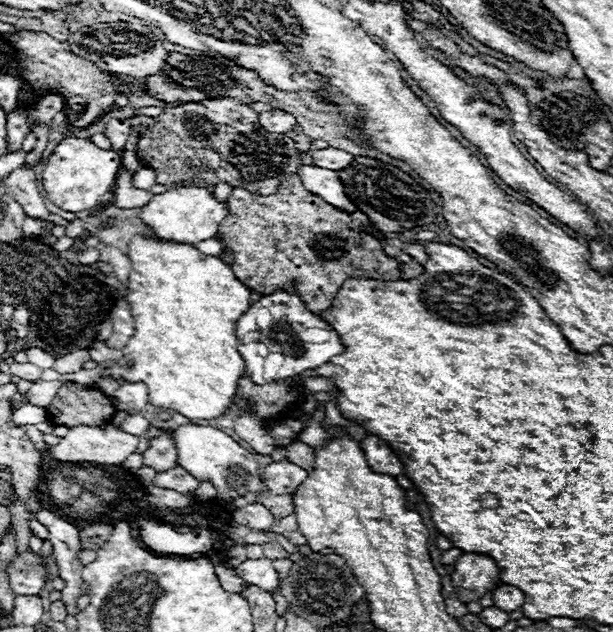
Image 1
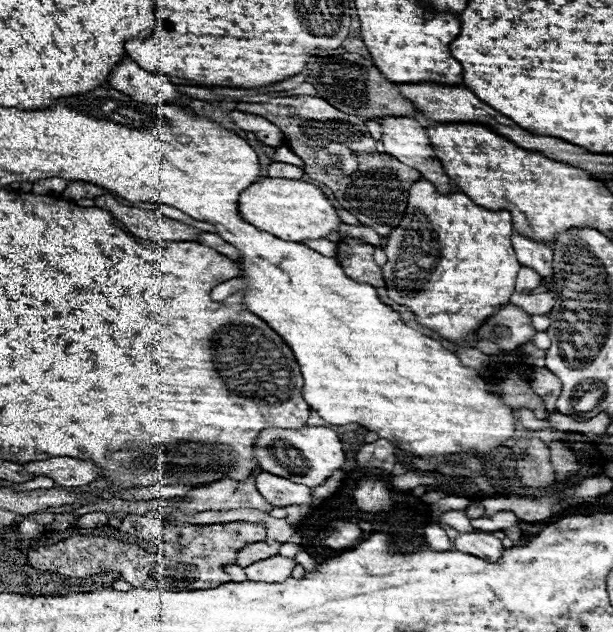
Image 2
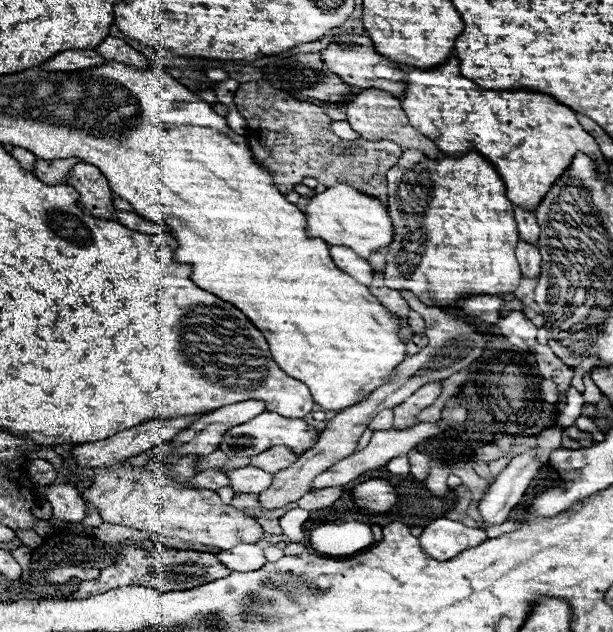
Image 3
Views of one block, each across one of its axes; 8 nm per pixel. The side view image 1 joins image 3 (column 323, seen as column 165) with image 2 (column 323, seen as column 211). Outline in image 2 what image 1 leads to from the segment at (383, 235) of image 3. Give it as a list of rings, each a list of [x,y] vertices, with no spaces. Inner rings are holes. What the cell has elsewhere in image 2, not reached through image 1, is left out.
[[[262,178],[240,194],[238,210],[240,216],[258,230],[276,234],[278,238],[290,242],[326,238],[328,234],[338,232],[338,228],[342,226],[342,220],[338,218],[338,212],[326,198],[326,194],[318,186],[308,184],[304,180]]]

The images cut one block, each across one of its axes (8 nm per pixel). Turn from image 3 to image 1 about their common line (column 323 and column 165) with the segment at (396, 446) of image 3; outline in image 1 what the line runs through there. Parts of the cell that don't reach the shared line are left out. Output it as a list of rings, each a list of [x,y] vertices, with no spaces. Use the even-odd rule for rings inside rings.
[[[176,466],[176,468],[172,468],[170,472],[156,474],[154,484],[160,486],[160,488],[176,490],[176,492],[180,492],[180,494],[188,494],[188,492],[194,492],[200,482],[198,482],[194,476],[190,476],[184,468]]]

